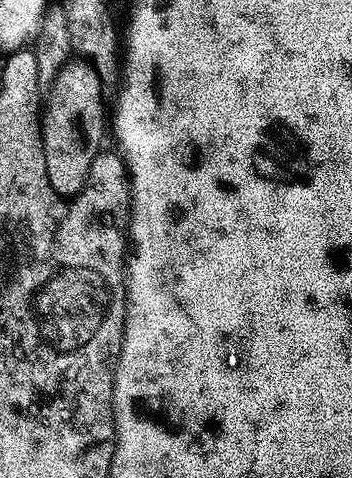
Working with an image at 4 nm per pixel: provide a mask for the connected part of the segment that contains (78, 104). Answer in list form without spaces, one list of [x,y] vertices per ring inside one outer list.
[[[72,58],[55,75],[55,81],[49,86],[45,103],[41,108],[41,131],[43,149],[45,150],[45,174],[49,178],[49,186],[61,198],[78,197],[80,190],[87,184],[87,175],[91,173],[91,164],[100,151],[99,139],[103,136],[103,84],[100,73],[88,61]]]

